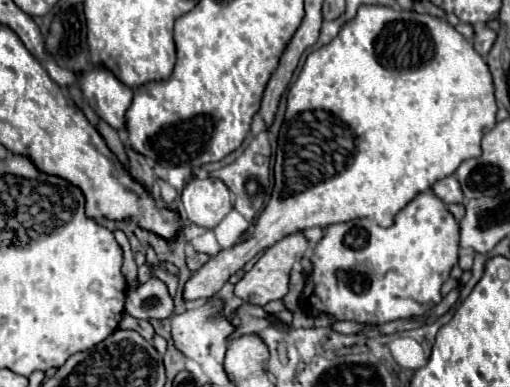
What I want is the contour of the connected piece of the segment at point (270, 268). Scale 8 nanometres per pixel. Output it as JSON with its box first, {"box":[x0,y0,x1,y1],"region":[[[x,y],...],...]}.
{"box":[235,233,309,305],"region":[[[293,233],[293,235],[287,235],[283,237],[281,241],[277,241],[275,245],[271,245],[269,249],[265,249],[265,253],[257,259],[257,263],[253,265],[251,271],[247,271],[235,285],[235,295],[241,297],[243,301],[247,303],[253,303],[253,305],[265,305],[269,301],[275,301],[275,299],[281,299],[285,293],[287,293],[287,285],[289,285],[289,271],[293,267],[295,261],[299,261],[305,251],[307,251],[309,243],[307,243],[307,237],[301,233]]]}

